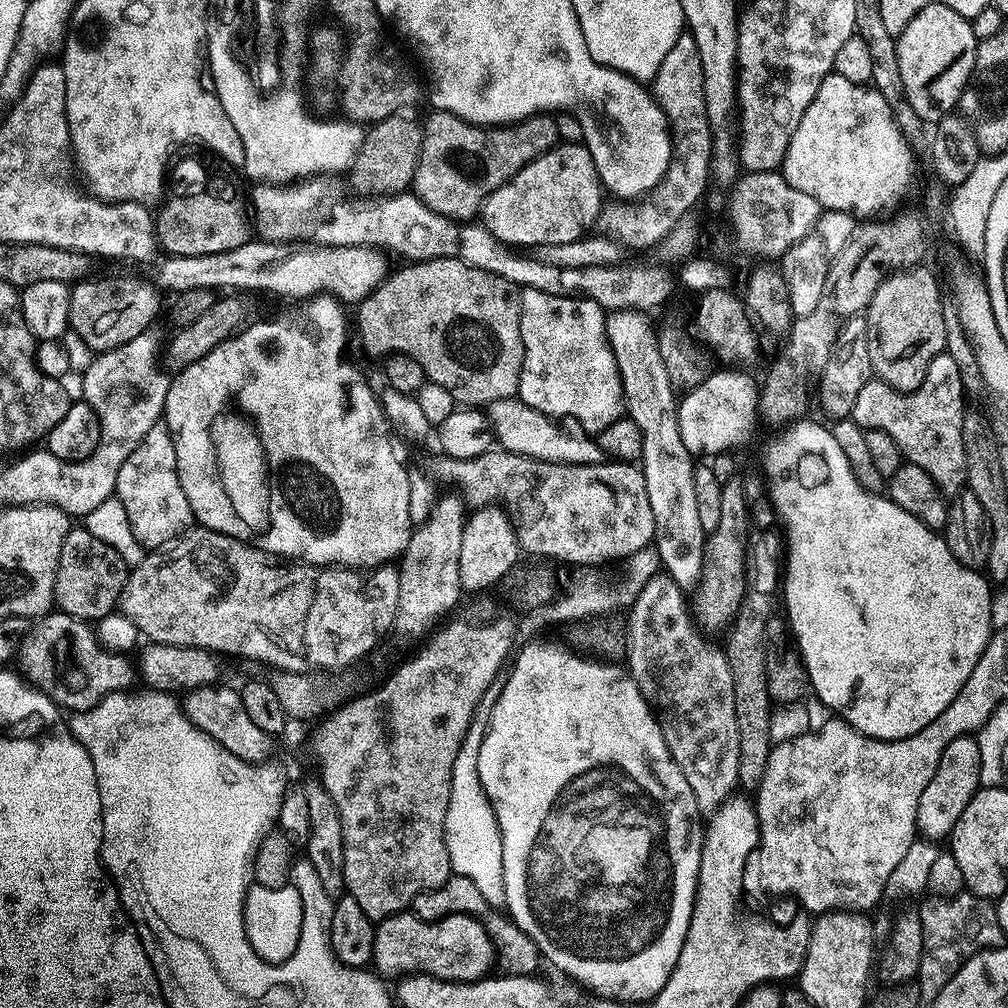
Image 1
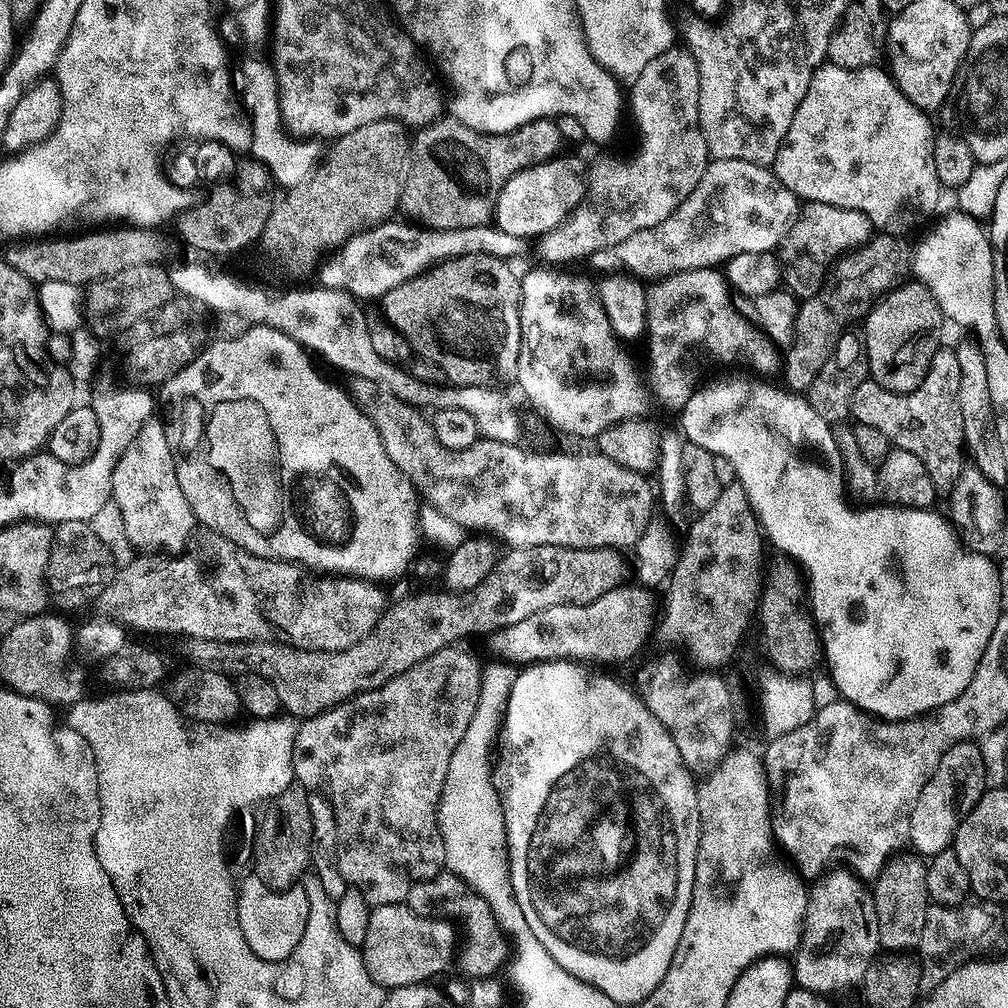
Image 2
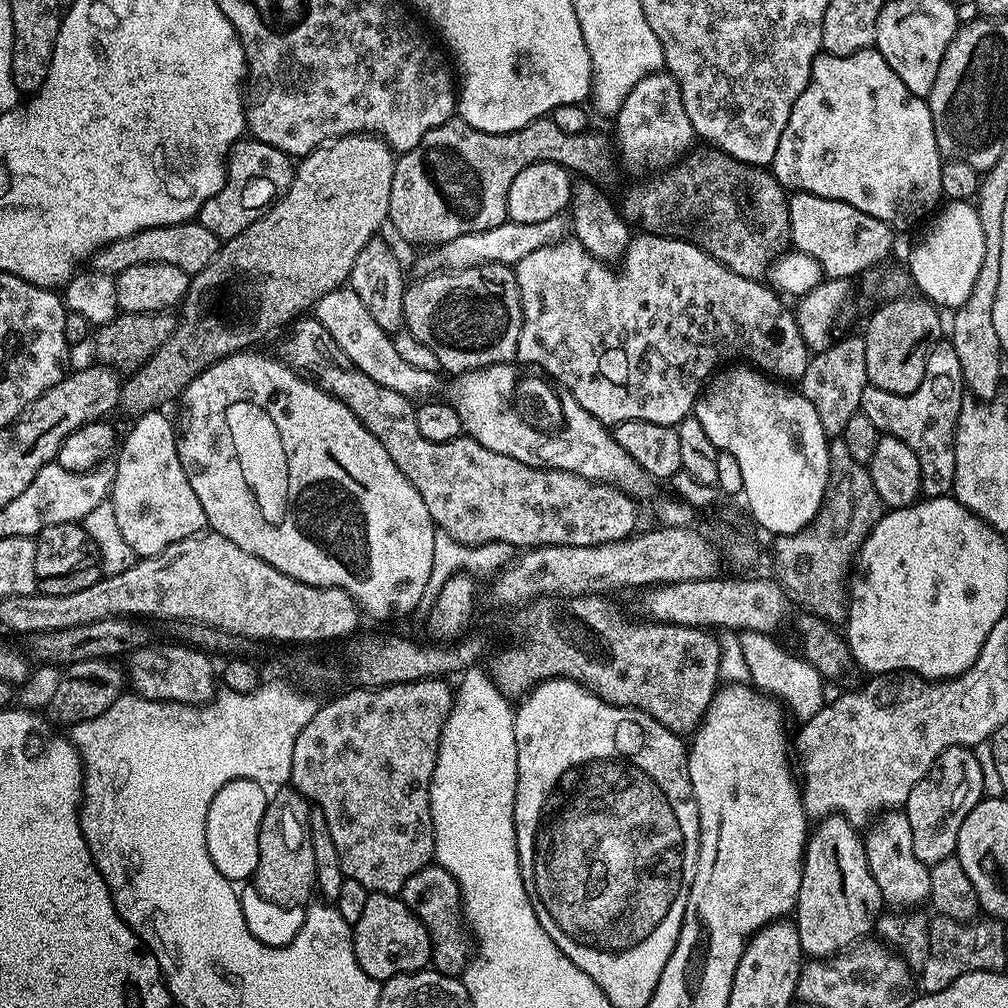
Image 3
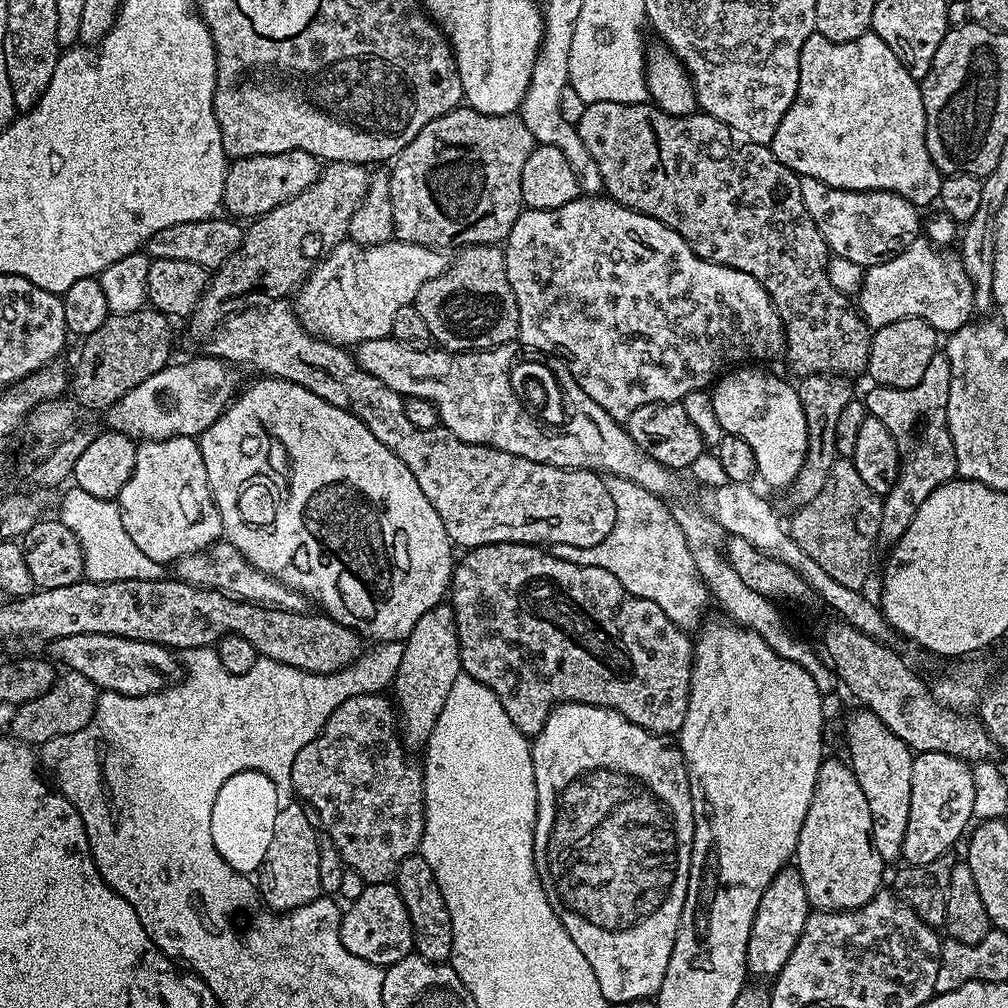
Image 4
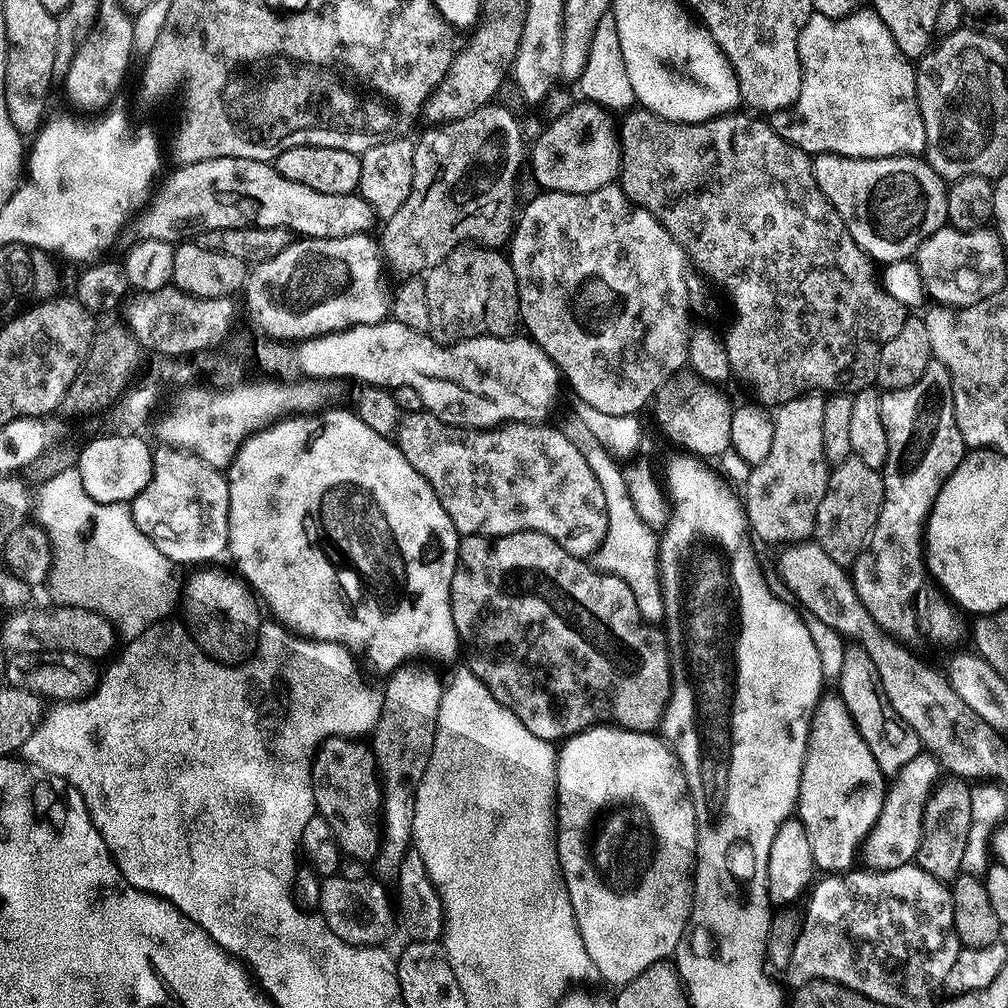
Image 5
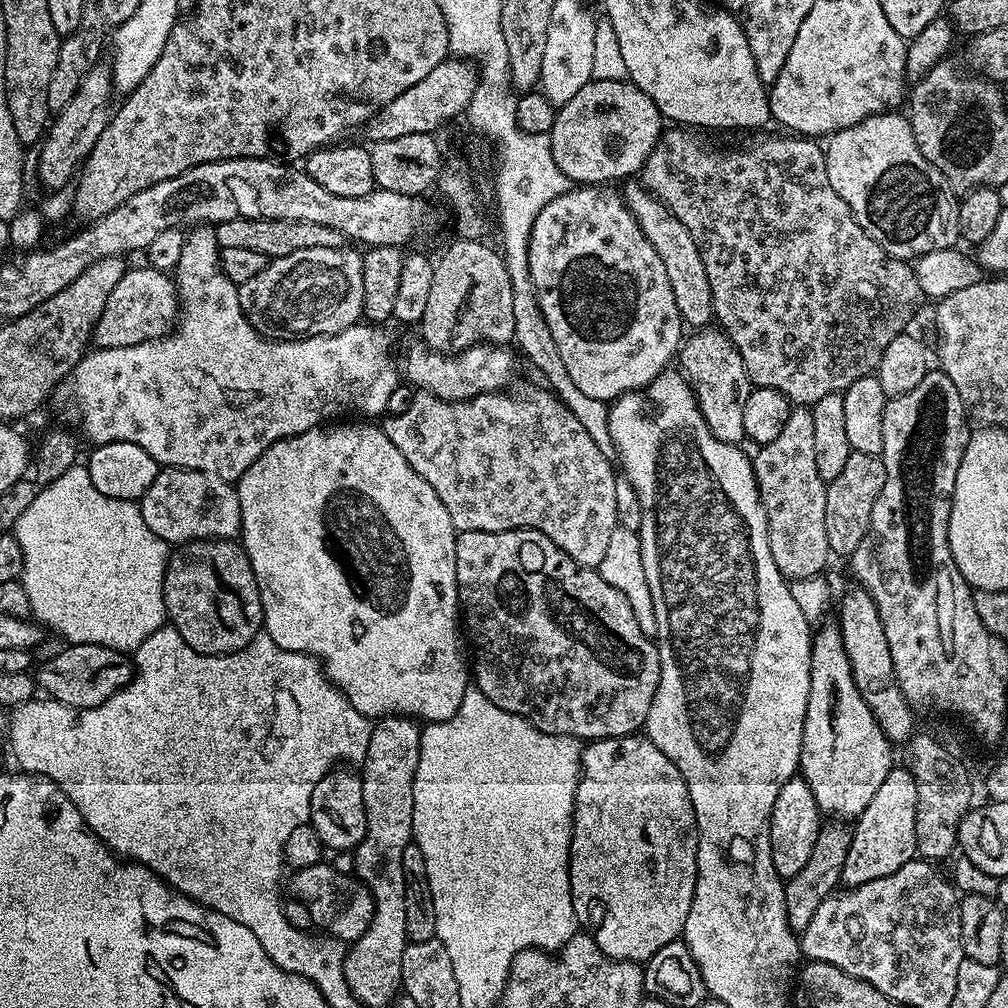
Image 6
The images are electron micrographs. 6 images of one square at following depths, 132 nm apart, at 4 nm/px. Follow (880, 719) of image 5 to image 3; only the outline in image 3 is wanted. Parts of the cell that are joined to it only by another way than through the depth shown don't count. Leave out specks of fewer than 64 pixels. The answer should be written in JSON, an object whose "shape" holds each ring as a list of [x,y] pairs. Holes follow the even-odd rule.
{"shape":[[[904,810],[881,811],[879,815],[877,815],[875,819],[873,819],[871,823],[867,825],[866,831],[868,831],[868,836],[866,832],[866,835],[863,837],[864,849],[866,850],[866,858],[868,859],[868,865],[870,866],[870,872],[874,874],[874,882],[878,882],[878,890],[882,894],[882,898],[884,899],[885,905],[891,906],[891,904],[904,904],[900,906],[908,906],[911,905],[908,904],[911,902],[911,900],[924,899],[925,901],[928,897],[930,897],[930,874],[928,873],[929,865],[921,862],[919,858],[917,858],[916,855],[914,854],[914,834],[910,834],[910,818],[908,817],[907,811]]]}

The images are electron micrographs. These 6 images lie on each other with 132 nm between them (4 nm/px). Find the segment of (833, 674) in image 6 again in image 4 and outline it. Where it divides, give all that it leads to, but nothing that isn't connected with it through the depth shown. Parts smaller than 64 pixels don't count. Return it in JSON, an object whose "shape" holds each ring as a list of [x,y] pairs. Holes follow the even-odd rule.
{"shape":[[[825,759],[818,770],[814,798],[810,802],[806,822],[802,822],[800,841],[796,843],[794,857],[794,866],[802,874],[802,882],[806,886],[809,905],[822,912],[853,912],[856,908],[864,907],[866,902],[870,902],[881,891],[883,884],[880,883],[884,880],[886,868],[885,860],[872,845],[870,806],[862,794],[862,786],[858,786],[856,773],[841,760]]]}

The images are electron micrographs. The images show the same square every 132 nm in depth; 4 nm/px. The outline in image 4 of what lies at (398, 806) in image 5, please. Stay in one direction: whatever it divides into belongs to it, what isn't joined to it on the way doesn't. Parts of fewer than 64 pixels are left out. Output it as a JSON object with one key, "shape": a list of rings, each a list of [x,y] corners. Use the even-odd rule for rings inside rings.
{"shape":[[[441,602],[418,618],[414,630],[410,630],[408,639],[404,641],[402,666],[398,666],[394,685],[394,704],[398,709],[398,727],[405,749],[423,749],[427,745],[434,722],[438,722],[438,714],[442,714],[442,706],[446,706],[454,678],[461,674],[460,643],[454,610],[451,603]]]}

